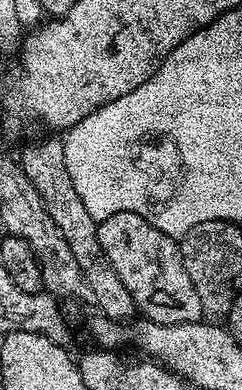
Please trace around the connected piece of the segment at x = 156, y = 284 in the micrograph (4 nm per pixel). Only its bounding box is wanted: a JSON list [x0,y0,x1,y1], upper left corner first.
[97,213,202,323]

